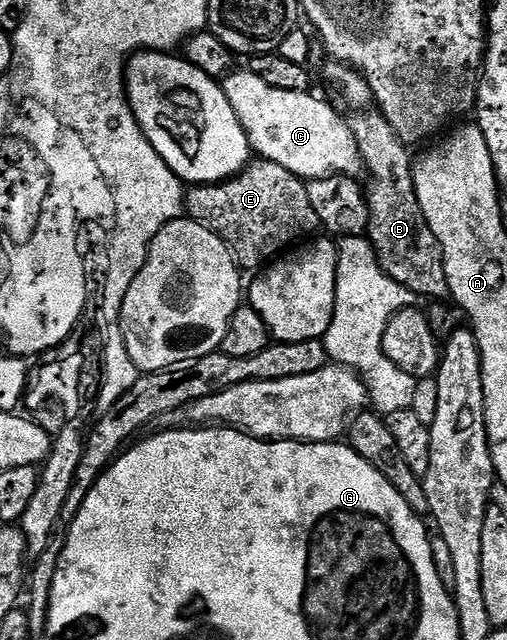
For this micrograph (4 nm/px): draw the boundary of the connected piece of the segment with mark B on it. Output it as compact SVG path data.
M369 108L355 113L349 119L348 125L352 136L358 145L365 173L370 173L370 183L364 186L366 206L370 211L368 241L373 246L374 257L377 258L382 271L392 280L396 280L406 290L414 291L415 295L434 294L446 286L446 269L442 259L442 249L428 228L428 220L424 220L424 212L420 208L420 200L414 187L414 171L412 169L412 154L409 154L407 143L396 136L392 124L377 109Z

